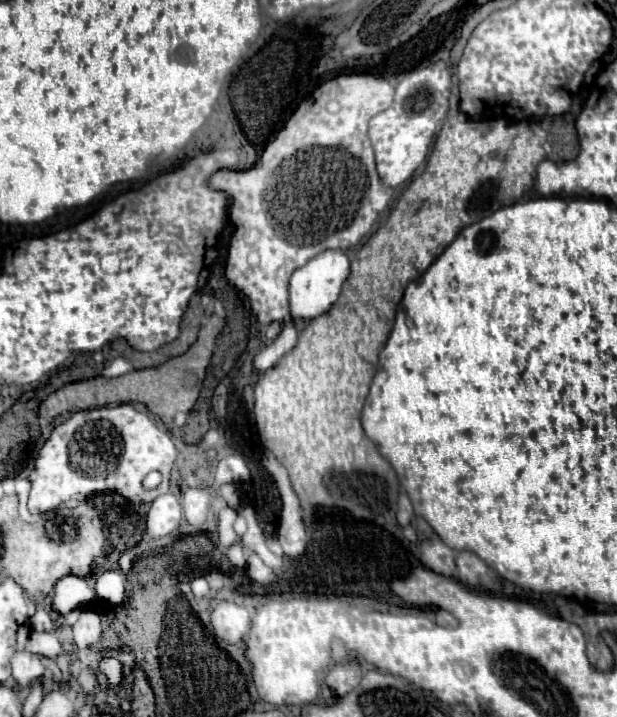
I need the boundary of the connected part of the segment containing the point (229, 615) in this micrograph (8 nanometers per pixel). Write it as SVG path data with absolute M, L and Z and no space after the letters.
M218 602L212 610L210 620L216 638L226 644L238 644L250 628L248 610L232 602Z

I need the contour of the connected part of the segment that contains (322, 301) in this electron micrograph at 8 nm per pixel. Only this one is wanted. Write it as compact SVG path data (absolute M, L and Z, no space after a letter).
M326 250L312 258L306 266L298 268L290 278L290 314L298 322L314 320L330 310L330 306L338 300L344 280L350 274L350 262L344 250Z

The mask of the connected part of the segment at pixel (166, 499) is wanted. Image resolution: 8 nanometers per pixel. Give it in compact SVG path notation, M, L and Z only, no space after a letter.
M168 492L152 502L150 512L146 514L146 532L154 538L168 536L180 528L180 522L182 522L182 504L172 492Z

